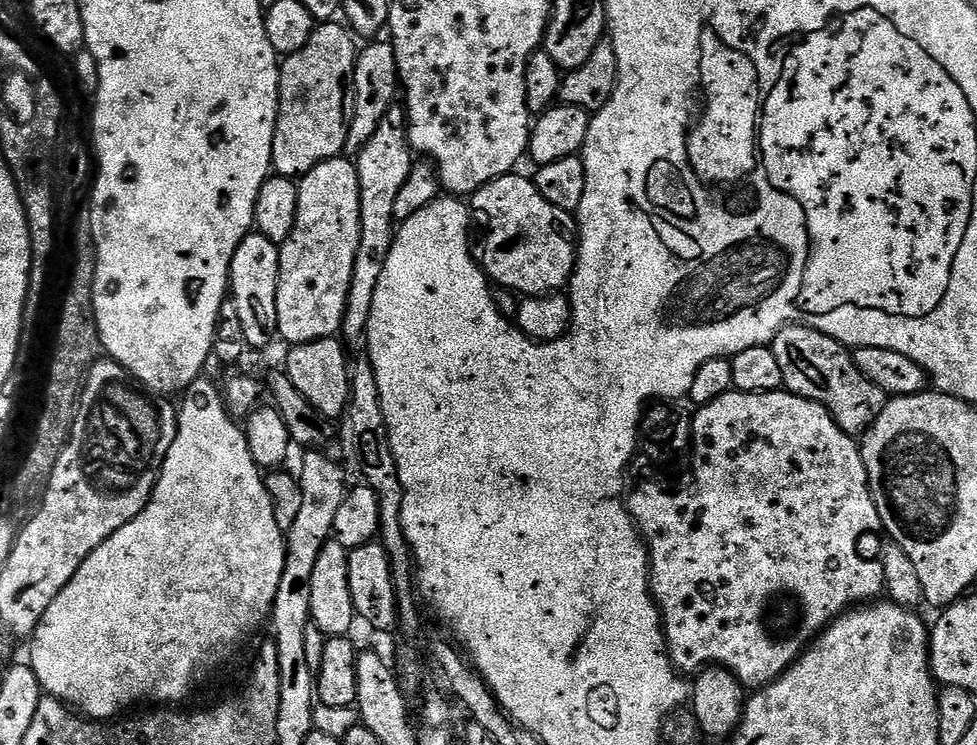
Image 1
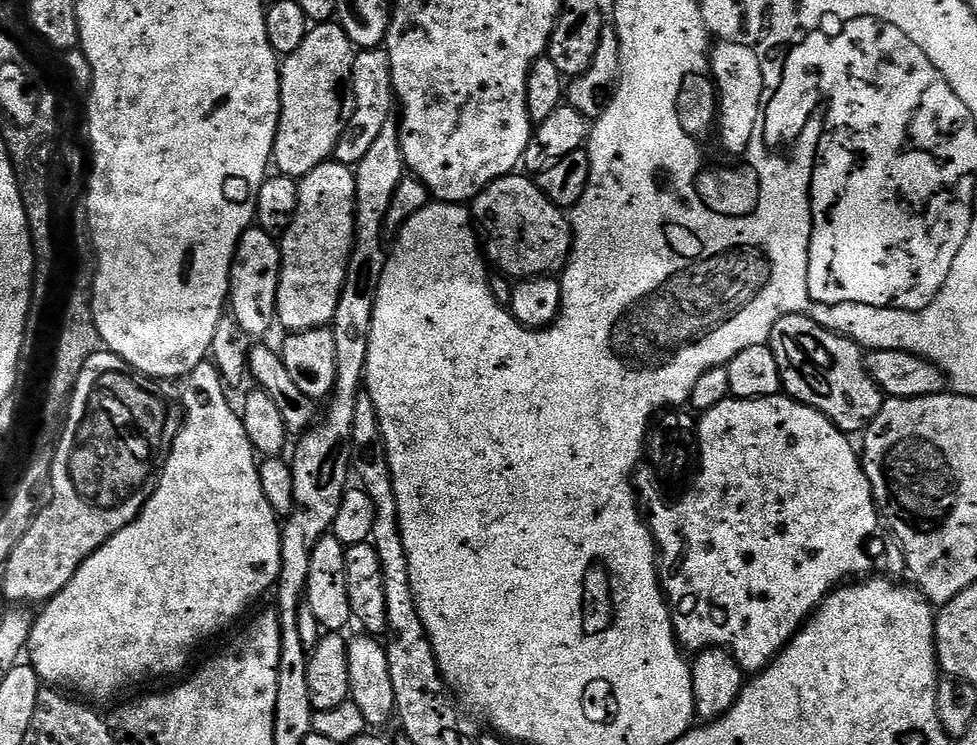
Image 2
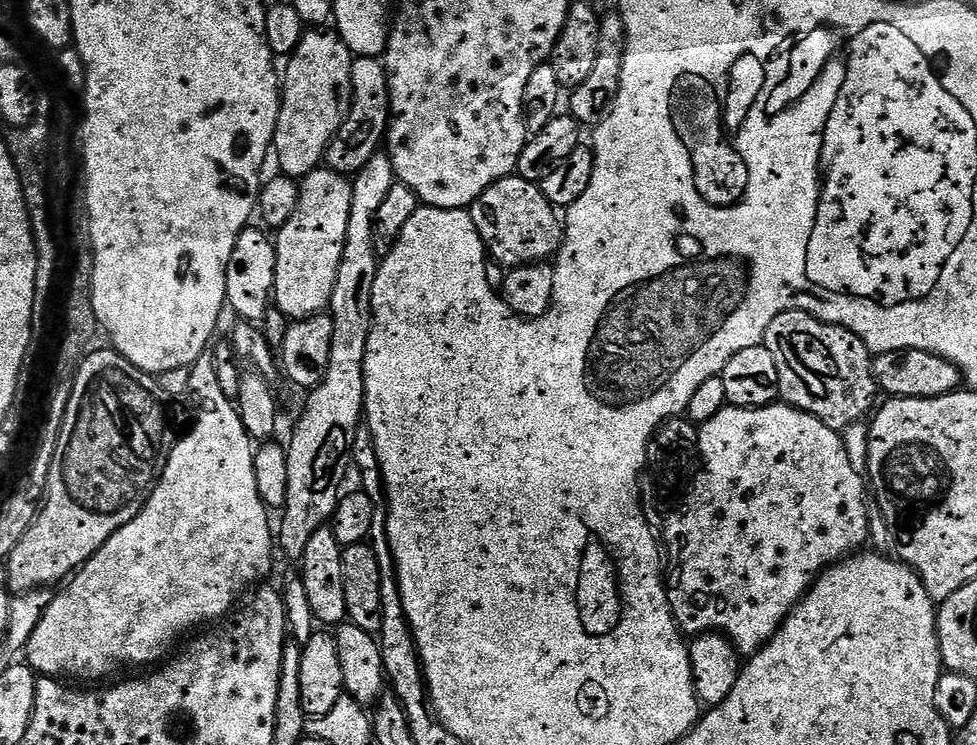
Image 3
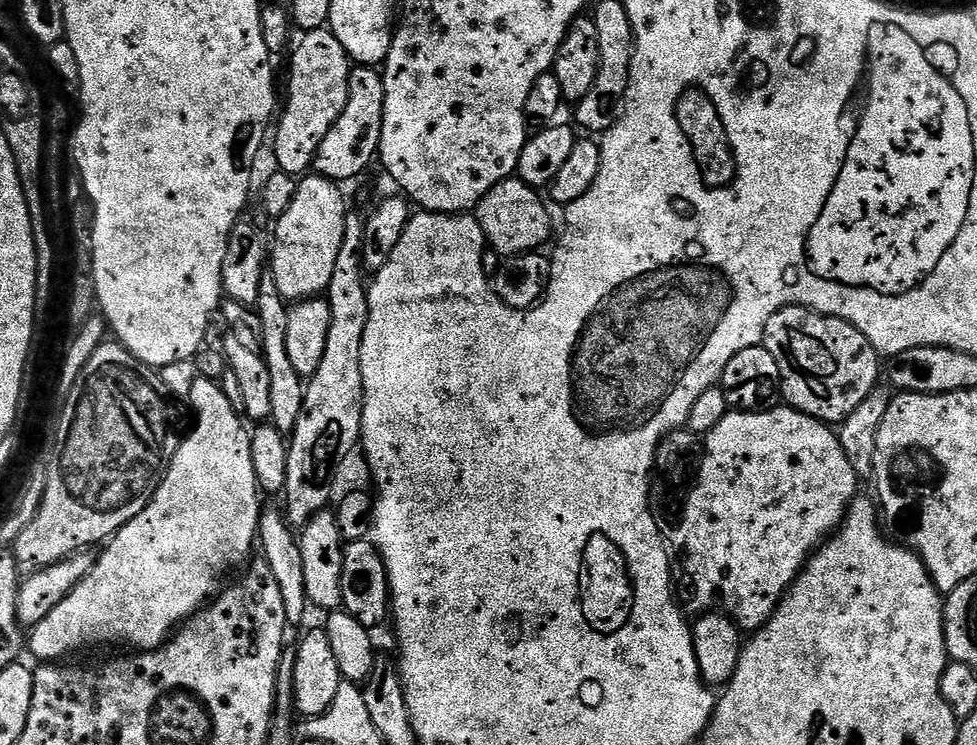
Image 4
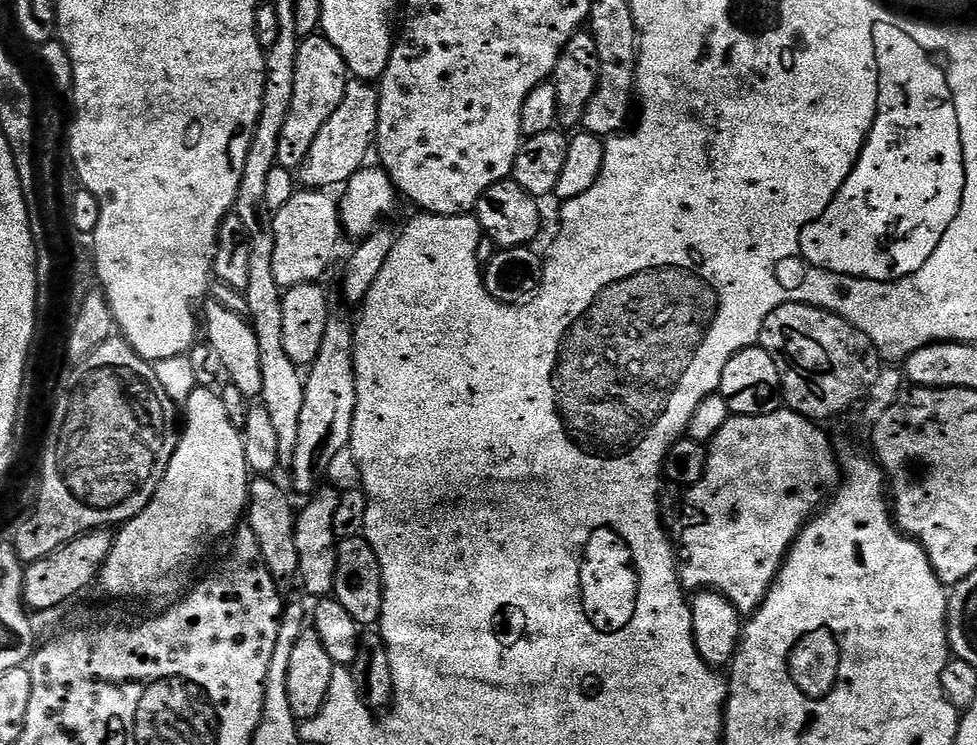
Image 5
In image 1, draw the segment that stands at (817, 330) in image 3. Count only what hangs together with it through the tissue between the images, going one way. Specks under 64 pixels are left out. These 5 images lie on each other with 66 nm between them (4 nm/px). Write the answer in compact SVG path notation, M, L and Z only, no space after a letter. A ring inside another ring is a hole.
M789 324L771 342L774 358L782 366L784 388L807 400L821 404L834 418L843 432L856 438L868 431L868 427L882 414L886 397L878 386L865 378L862 370L854 366L851 351L834 338L804 324Z

